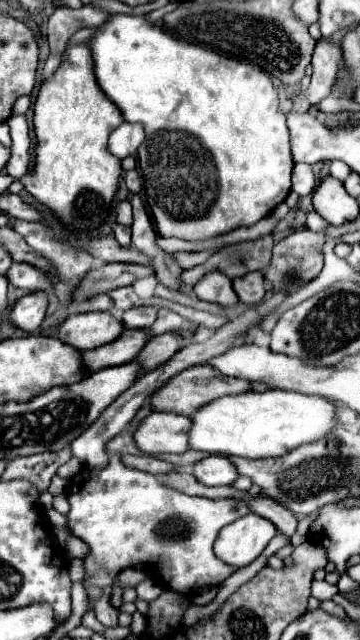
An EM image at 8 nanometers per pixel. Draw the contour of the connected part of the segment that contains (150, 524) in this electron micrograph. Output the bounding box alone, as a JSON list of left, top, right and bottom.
[67,455,251,591]

